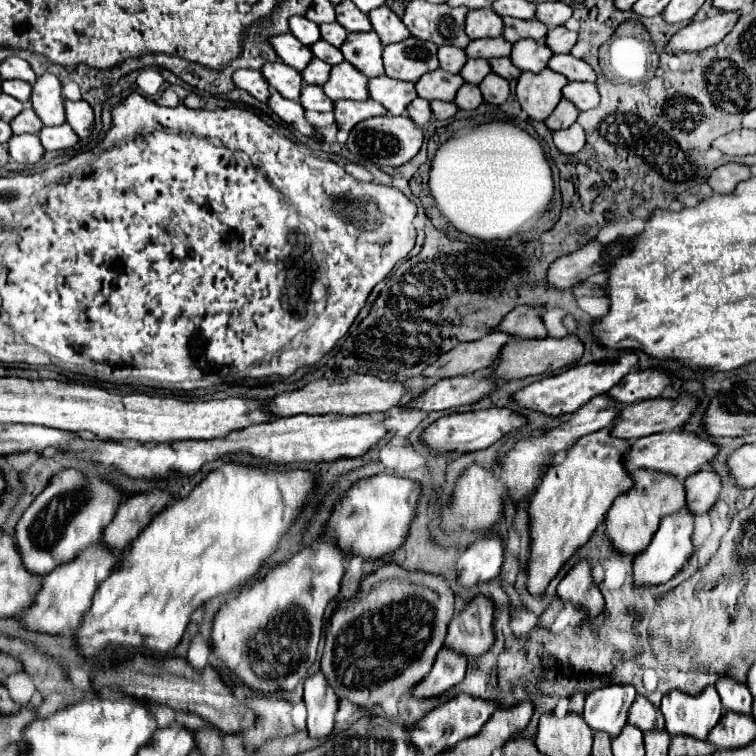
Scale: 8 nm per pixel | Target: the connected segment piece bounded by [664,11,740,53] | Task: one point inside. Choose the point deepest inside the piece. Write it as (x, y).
(699, 35)

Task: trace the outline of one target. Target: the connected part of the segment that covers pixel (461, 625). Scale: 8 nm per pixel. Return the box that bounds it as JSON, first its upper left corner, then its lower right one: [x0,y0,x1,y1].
[444,597,494,659]

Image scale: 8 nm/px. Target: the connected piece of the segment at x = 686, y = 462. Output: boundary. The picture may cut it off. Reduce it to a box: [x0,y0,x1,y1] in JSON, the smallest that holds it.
[624,431,716,481]

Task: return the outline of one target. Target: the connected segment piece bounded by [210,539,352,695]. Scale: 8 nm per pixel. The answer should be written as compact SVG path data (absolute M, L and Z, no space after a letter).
M324 539L272 567L252 587L222 603L214 615L210 639L214 655L254 691L264 695L294 691L316 659L326 605L336 597L350 559L352 555L344 555Z

